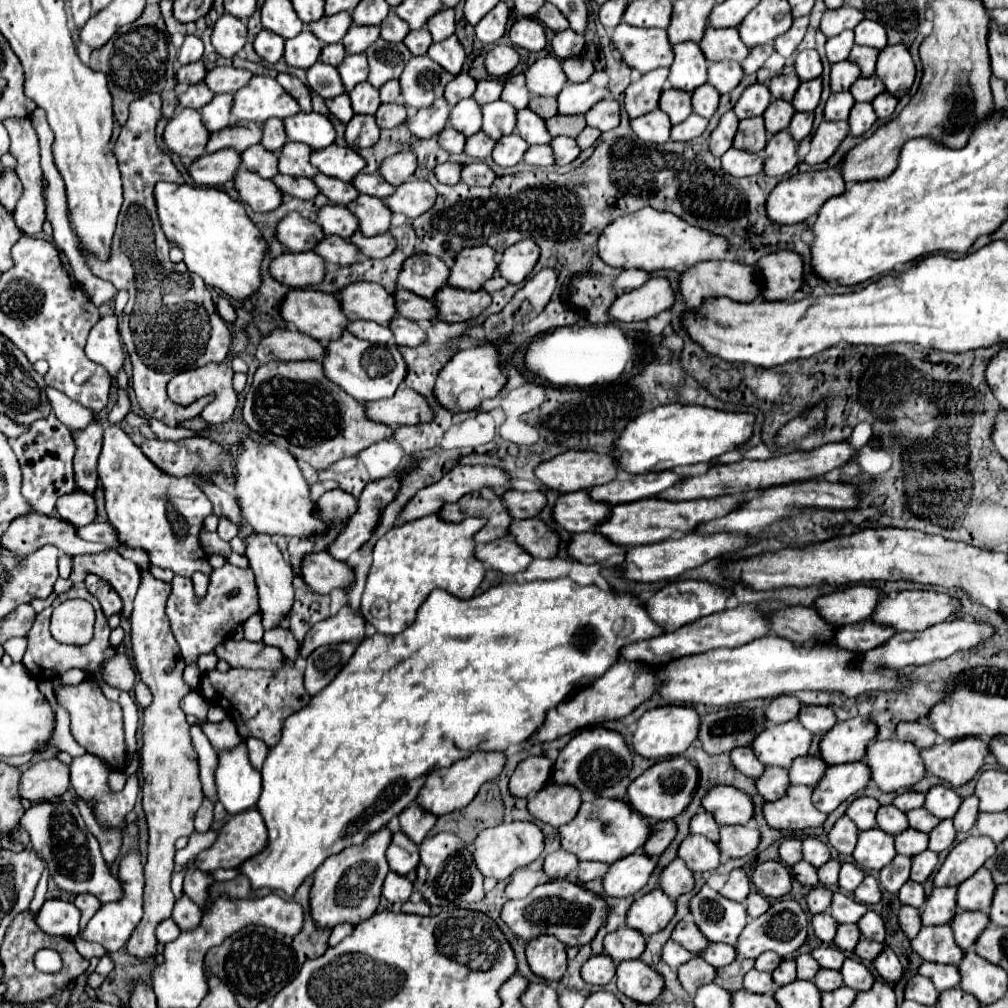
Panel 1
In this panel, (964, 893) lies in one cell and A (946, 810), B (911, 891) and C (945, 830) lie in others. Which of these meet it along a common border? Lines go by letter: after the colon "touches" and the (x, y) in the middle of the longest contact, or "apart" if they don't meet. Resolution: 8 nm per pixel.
A: apart
B: apart
C: apart

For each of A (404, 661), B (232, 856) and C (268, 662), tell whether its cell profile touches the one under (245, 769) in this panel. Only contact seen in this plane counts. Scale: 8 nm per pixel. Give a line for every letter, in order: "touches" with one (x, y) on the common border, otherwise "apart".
A: touches (261, 788)
B: touches (241, 811)
C: apart

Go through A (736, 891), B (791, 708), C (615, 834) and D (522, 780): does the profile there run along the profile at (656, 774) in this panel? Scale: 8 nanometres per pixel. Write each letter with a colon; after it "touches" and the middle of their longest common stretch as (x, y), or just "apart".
A: apart
B: apart
C: touches (639, 811)
D: apart

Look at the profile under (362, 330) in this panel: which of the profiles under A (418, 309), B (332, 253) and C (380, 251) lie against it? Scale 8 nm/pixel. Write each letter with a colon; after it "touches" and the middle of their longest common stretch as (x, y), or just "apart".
A: apart
B: apart
C: apart

